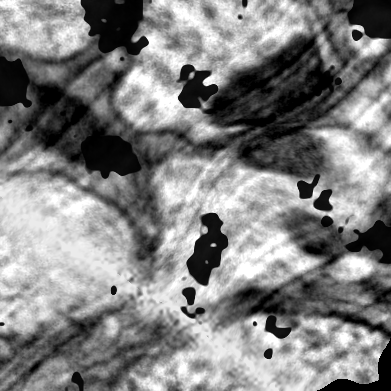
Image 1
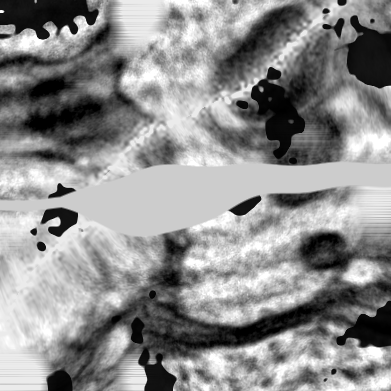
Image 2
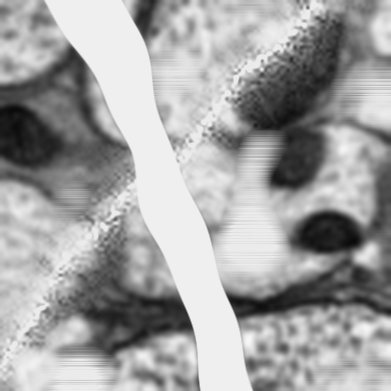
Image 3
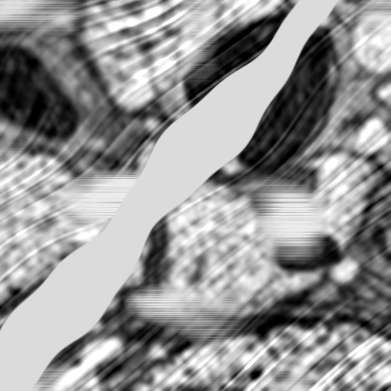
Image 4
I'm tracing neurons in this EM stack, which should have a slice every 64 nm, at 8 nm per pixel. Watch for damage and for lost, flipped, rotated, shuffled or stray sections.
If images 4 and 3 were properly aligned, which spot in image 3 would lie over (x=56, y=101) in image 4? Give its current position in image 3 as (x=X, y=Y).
(x=34, y=138)

